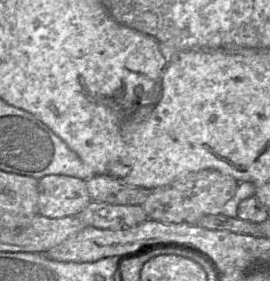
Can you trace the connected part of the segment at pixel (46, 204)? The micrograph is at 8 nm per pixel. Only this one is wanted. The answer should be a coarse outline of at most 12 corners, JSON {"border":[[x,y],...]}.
{"border":[[47,175],[38,215],[76,216],[92,202],[86,181]]}

